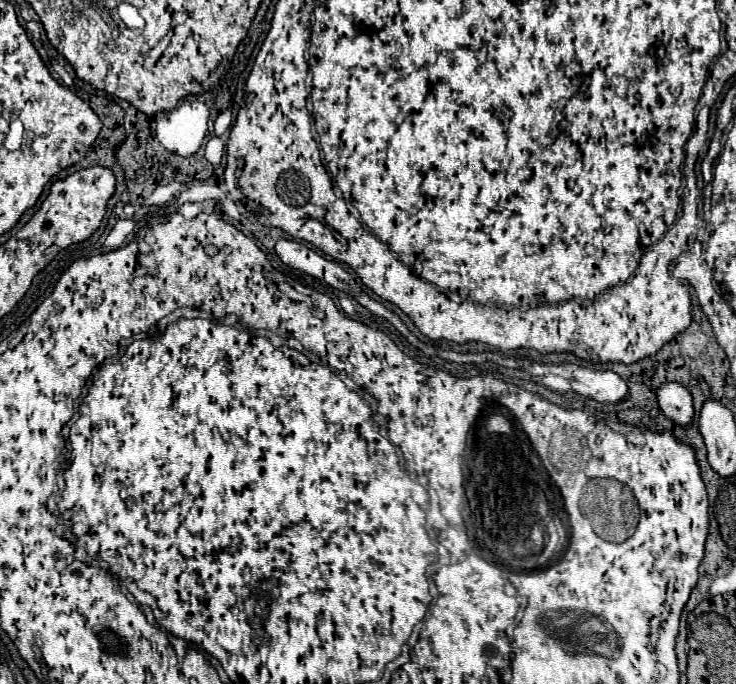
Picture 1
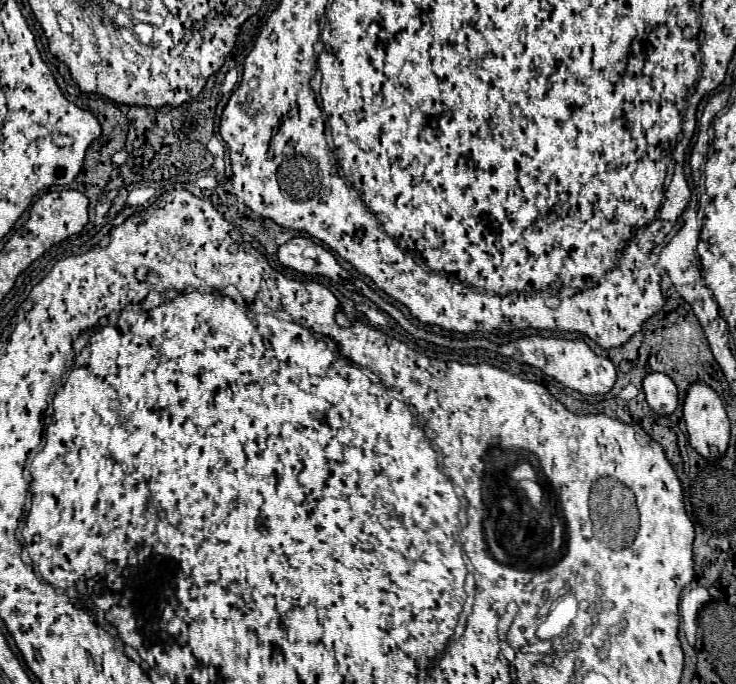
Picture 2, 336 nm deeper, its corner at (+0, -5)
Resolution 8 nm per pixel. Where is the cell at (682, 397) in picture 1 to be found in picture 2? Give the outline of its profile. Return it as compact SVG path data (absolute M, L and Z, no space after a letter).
M649 373L643 379L643 391L649 407L659 415L671 415L679 405L677 385L665 373Z

